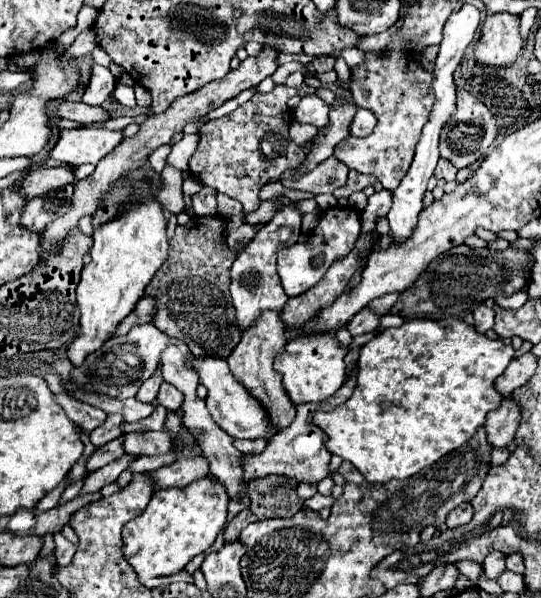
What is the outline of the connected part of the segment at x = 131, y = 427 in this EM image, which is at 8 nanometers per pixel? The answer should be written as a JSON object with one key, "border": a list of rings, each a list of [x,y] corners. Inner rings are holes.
{"border":[[[155,405],[155,411],[145,419],[145,421],[137,421],[137,423],[125,423],[123,425],[123,431],[129,433],[129,431],[145,431],[145,429],[163,429],[163,423],[165,423],[165,417],[167,417],[167,409],[163,405]]]}

